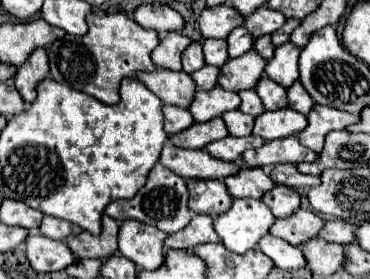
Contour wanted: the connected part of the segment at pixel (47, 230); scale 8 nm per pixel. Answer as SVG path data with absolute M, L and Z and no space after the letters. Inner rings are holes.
M45 216L41 226L39 226L41 234L47 236L47 238L53 238L53 240L65 240L67 236L79 232L77 226L69 224L67 220L61 220L61 218L53 218L53 216Z

